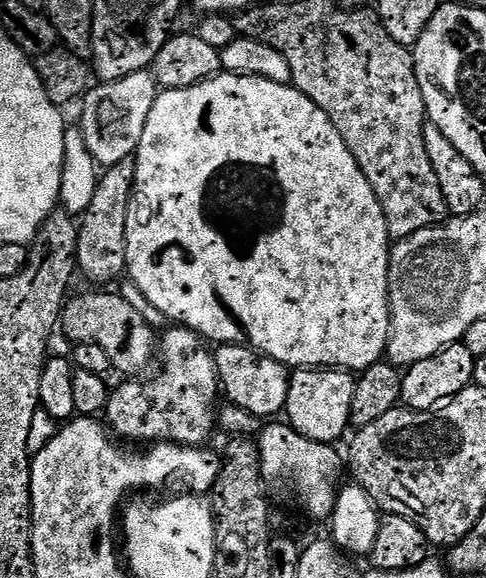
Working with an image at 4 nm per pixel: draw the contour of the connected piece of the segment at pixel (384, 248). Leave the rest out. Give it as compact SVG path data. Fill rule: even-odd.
M219 74L219 75L216 75L216 76L211 76L211 77L210 77L210 79L208 79L208 80L201 80L201 82L200 82L200 83L198 83L198 84L197 84L197 85L196 85L196 86L188 86L188 87L187 87L187 88L167 88L167 89L165 89L165 90L162 90L162 91L159 91L159 92L158 92L158 93L157 93L157 95L155 95L155 96L154 96L154 105L153 105L153 106L152 106L152 110L151 110L151 111L150 111L150 113L149 113L149 114L148 114L148 122L147 122L147 123L146 123L146 125L145 125L145 126L144 126L144 134L143 134L143 135L142 135L142 137L141 137L141 138L140 138L140 146L139 146L139 147L138 147L138 150L137 150L137 153L136 153L136 155L135 155L135 156L134 156L134 157L133 157L133 162L134 162L134 166L135 166L135 170L134 170L134 193L133 193L133 194L132 194L132 198L131 198L131 199L130 199L130 205L129 205L129 206L128 206L128 226L127 226L127 227L126 227L126 272L127 272L127 273L128 273L128 276L131 276L131 278L132 278L132 279L134 279L134 284L135 284L135 286L136 286L136 287L138 287L138 288L139 288L139 290L140 290L140 291L142 291L142 296L143 296L143 298L144 298L144 299L146 299L146 300L147 300L147 302L148 302L148 303L150 303L150 304L151 304L151 306L152 306L152 307L154 307L154 308L155 308L155 310L156 310L156 311L158 311L158 312L159 312L159 314L160 314L160 315L162 315L162 316L167 316L167 318L168 318L168 319L170 319L170 322L177 322L177 323L178 323L178 324L179 324L179 325L182 325L182 326L185 326L185 327L187 327L187 328L191 328L191 330L192 330L192 331L194 331L194 332L197 332L197 333L198 333L198 335L199 335L199 336L201 336L201 337L203 337L203 338L205 338L205 339L206 339L206 340L207 340L207 341L210 341L210 342L213 342L213 340L218 340L218 341L217 341L217 342L222 342L222 341L225 341L225 340L226 340L226 339L227 339L227 336L226 336L226 308L227 308L227 310L228 310L228 311L230 311L230 316L231 316L231 318L232 318L232 319L234 319L234 320L235 320L235 322L236 322L236 323L238 323L238 324L239 324L239 326L240 326L240 327L242 327L242 332L243 332L243 334L244 334L244 335L246 335L246 336L247 336L247 338L248 338L248 339L250 339L250 340L247 340L247 341L248 341L248 344L249 344L249 347L251 347L251 348L253 348L253 349L255 349L255 350L257 350L257 351L259 351L259 352L261 352L261 353L262 353L262 355L263 355L263 356L271 356L271 358L272 358L272 359L274 359L274 360L275 360L275 361L276 361L276 362L280 362L280 363L281 363L281 364L284 364L284 365L286 365L286 367L287 367L287 369L290 369L290 370L349 370L349 371L350 371L350 372L351 372L351 373L354 373L354 374L360 374L360 373L362 373L362 371L363 371L363 370L364 370L364 369L365 369L365 368L370 368L370 367L372 367L372 366L373 366L373 364L376 364L376 363L379 363L379 361L381 361L381 360L382 360L382 359L383 359L383 357L385 357L385 356L386 356L386 343L388 343L388 341L390 341L390 303L389 303L389 302L388 302L388 274L389 274L389 273L390 273L390 249L391 249L391 247L392 247L392 239L391 239L391 240L390 240L390 236L392 236L392 232L391 232L391 229L389 229L389 228L387 228L387 227L386 227L386 216L385 216L385 215L384 215L384 213L382 213L382 207L381 207L381 206L380 206L380 202L379 202L379 201L378 201L378 199L377 199L377 198L376 198L376 194L375 194L375 193L374 193L374 191L373 191L373 190L372 190L372 186L371 186L371 185L370 185L370 184L369 184L369 183L368 183L368 182L367 182L367 181L366 181L366 175L365 175L365 174L363 174L363 173L362 173L362 171L361 171L361 170L360 170L360 166L359 166L359 165L358 165L358 163L357 163L357 162L356 162L356 158L352 158L352 154L351 154L351 153L350 153L350 151L348 151L348 150L347 150L347 148L346 148L346 144L345 144L345 143L344 143L344 141L343 141L343 140L339 140L339 139L338 139L338 131L336 131L336 130L335 130L335 128L332 128L332 127L327 127L327 128L326 128L326 129L325 129L325 131L326 131L326 136L327 136L327 138L328 138L328 139L330 139L330 140L332 140L332 142L333 142L333 143L334 143L334 152L335 152L335 154L336 154L336 155L338 155L338 160L339 160L339 164L333 164L333 162L332 162L332 161L330 161L330 160L326 160L326 161L324 161L324 162L323 162L323 164L322 164L322 165L320 165L320 166L319 166L319 168L318 168L318 169L316 169L316 170L315 170L315 172L314 172L314 180L315 180L315 182L316 182L316 183L318 183L318 188L313 188L313 186L312 186L312 185L310 185L310 184L309 184L309 182L308 182L308 181L306 181L306 180L298 180L298 176L297 176L297 174L296 174L296 173L294 173L294 171L296 171L296 170L297 170L297 168L298 168L298 163L300 163L300 162L301 162L301 160L302 160L302 152L301 152L301 148L302 148L302 140L301 140L301 138L300 138L300 137L298 137L298 136L294 136L294 132L293 132L293 130L292 130L292 129L290 129L290 127L292 127L292 126L293 126L293 124L294 124L294 120L293 120L293 118L292 118L292 117L290 117L290 116L286 116L286 117L284 117L284 118L283 118L283 120L282 120L282 124L283 124L283 126L284 126L284 127L286 127L286 129L284 129L284 130L283 130L283 132L278 132L278 100L294 100L294 99L296 99L296 98L297 98L297 99L298 99L298 104L299 104L299 106L300 106L300 107L302 107L302 108L303 108L303 110L304 110L304 111L306 111L306 112L307 112L307 114L308 114L308 115L310 115L310 116L315 116L315 117L317 117L317 116L318 116L318 115L319 115L319 111L318 111L318 107L316 107L316 105L314 105L314 103L312 103L312 102L311 102L311 101L310 101L310 100L309 100L309 99L308 99L308 98L307 98L307 97L306 97L306 96L303 96L303 95L300 95L300 93L299 93L299 91L298 91L298 89L297 89L297 88L295 88L295 87L293 87L293 86L291 86L291 85L290 85L290 84L277 84L277 83L276 83L276 82L272 82L272 81L271 81L271 80L265 80L265 79L264 79L264 78L260 78L260 77L259 77L259 76L235 76L235 75L233 75L233 74ZM246 100L250 100L250 108L246 108L246 109L242 109L242 107L244 107L244 106L245 106L245 104L246 104ZM242 168L243 168L243 170L244 170L244 171L246 171L246 172L251 172L251 174L252 174L252 175L254 175L254 176L255 176L255 178L256 178L256 179L258 179L258 180L262 180L262 185L260 185L260 186L259 186L259 188L258 188L258 192L259 192L259 194L260 194L260 195L262 195L262 197L260 197L260 198L259 198L259 200L258 200L258 204L259 204L259 206L260 206L260 207L262 207L262 208L263 208L263 209L262 209L262 208L258 208L258 204L257 204L257 202L256 202L256 201L254 201L254 200L246 200L246 201L242 201L242 200L238 200L238 199L240 199L240 198L241 198L241 196L242 196L242 192L241 192L241 190L240 190L240 189L238 189L238 188L218 188L218 179L220 179L220 178L221 178L221 176L222 176L222 172L231 172L231 174L232 174L232 175L234 175L234 176L238 176L238 175L240 175L240 174L241 174L241 172L242 172ZM265 211L266 211L266 212L270 212L270 211L274 211L274 212L282 212L282 229L280 229L280 230L279 230L279 232L278 232L278 233L276 233L276 234L275 234L275 236L266 236L266 212L265 212Z

